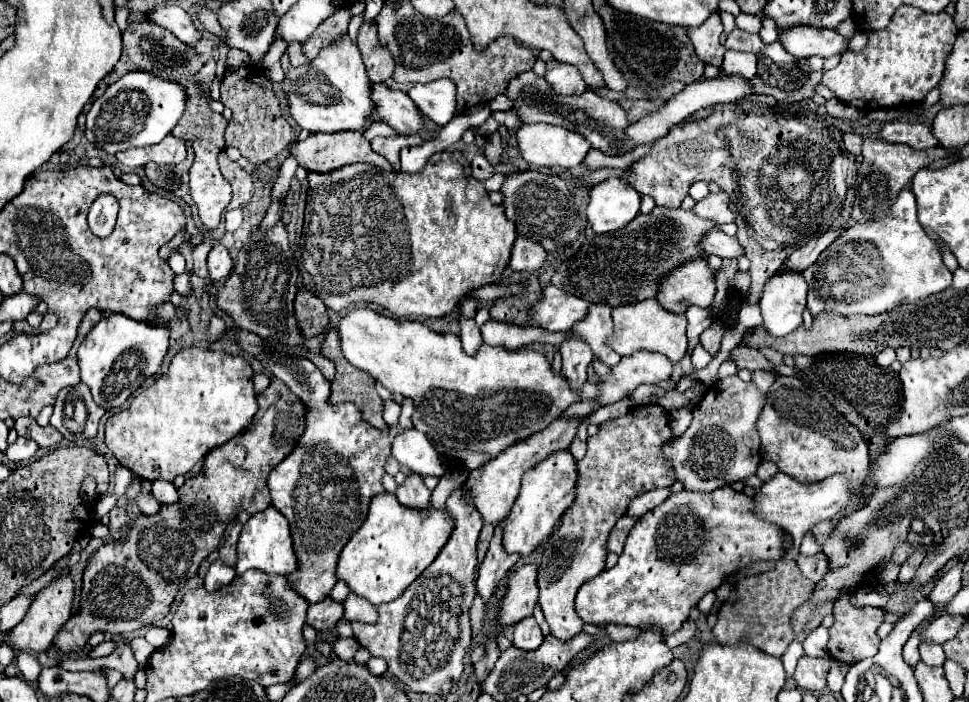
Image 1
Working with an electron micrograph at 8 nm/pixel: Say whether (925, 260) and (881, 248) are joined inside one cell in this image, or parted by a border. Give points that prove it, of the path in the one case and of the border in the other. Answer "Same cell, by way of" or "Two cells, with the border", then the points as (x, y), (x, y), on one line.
Same cell, by way of (903, 264)

